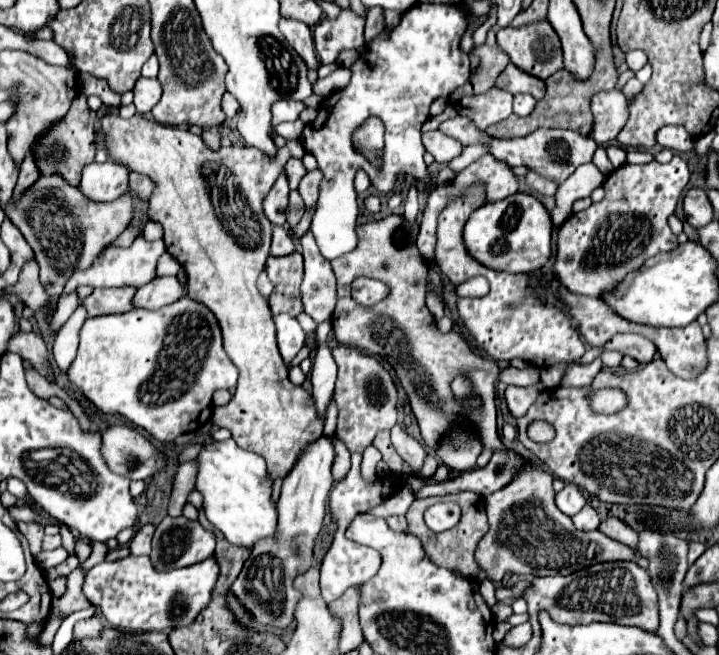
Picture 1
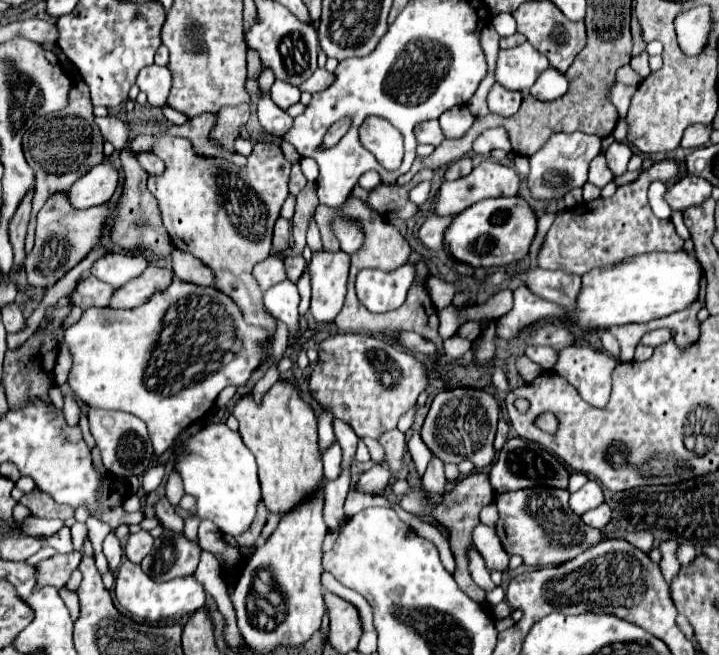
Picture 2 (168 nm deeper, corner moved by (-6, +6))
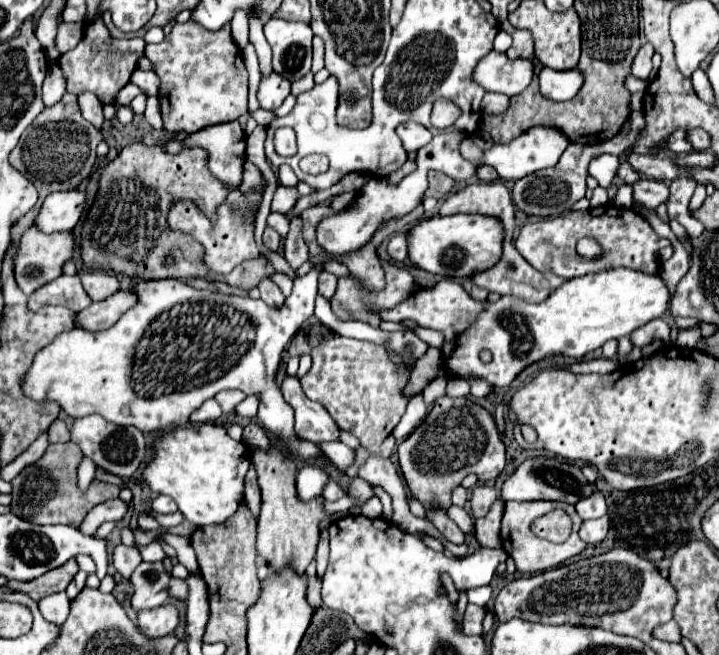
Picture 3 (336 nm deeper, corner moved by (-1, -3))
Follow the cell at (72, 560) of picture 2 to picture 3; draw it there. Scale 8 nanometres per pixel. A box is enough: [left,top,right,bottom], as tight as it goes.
[5,559,79,601]

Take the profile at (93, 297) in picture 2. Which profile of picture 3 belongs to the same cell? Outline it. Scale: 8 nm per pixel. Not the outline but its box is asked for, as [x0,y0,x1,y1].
[29,275,91,313]

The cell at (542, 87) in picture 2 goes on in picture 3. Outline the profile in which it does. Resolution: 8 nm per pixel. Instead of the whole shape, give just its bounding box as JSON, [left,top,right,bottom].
[539,69,583,101]

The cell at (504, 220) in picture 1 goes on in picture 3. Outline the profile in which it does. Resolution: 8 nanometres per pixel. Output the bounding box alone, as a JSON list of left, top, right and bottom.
[407,215,503,279]

